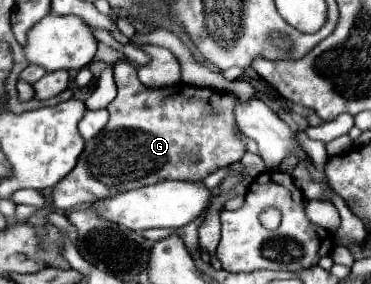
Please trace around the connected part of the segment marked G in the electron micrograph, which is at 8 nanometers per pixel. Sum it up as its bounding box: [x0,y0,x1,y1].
[52,61,246,211]

